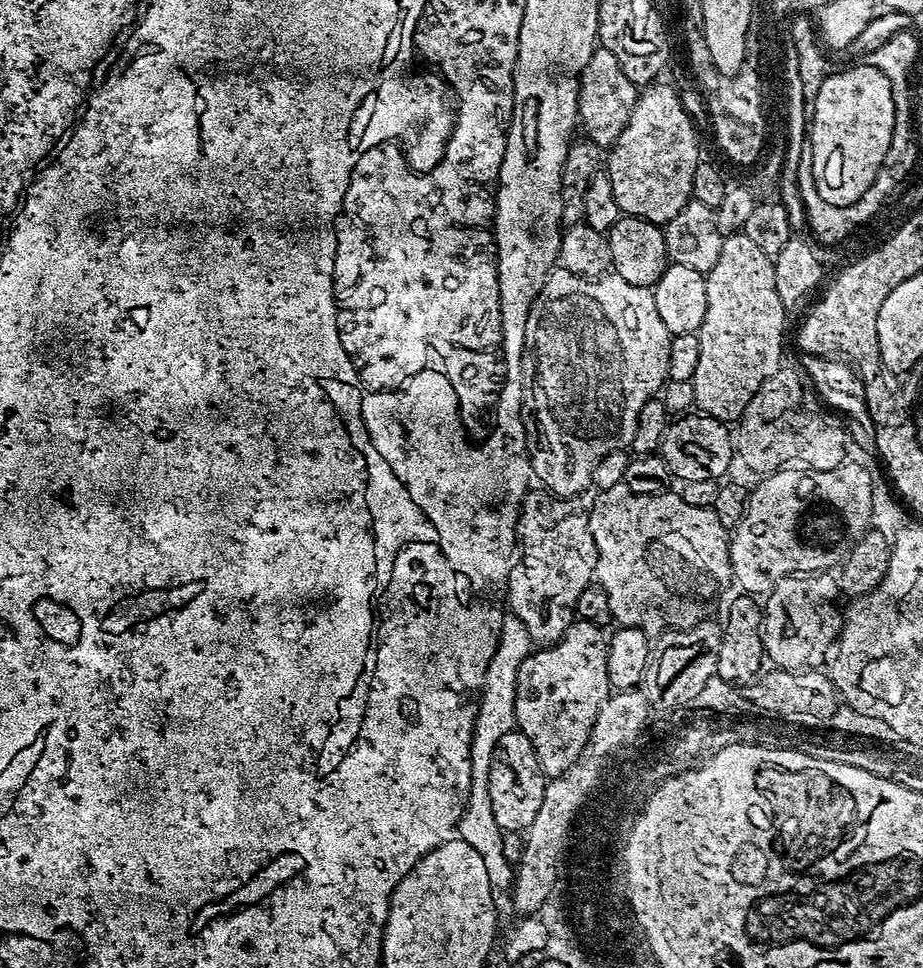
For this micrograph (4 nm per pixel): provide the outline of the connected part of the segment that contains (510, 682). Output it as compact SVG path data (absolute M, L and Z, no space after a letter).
M508 614L505 615L500 633L496 639L494 658L490 658L484 665L482 677L484 688L480 691L480 705L474 722L474 734L470 742L470 790L464 803L464 813L460 819L458 829L459 839L464 840L482 857L486 865L486 875L490 877L490 890L497 909L504 910L510 904L510 893L514 885L514 864L508 861L508 852L504 849L506 834L498 826L494 818L494 806L490 806L490 762L502 734L510 734L516 728L516 711L514 698L518 686L518 666L534 650L530 630L522 626L522 618Z

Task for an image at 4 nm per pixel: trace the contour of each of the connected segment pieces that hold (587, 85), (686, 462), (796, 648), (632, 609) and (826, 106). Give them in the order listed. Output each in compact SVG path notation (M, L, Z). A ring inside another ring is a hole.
M597 47L596 53L585 59L580 69L580 89L578 90L576 115L583 135L596 143L602 150L611 149L612 143L627 126L630 114L636 105L637 85L622 74L618 58L610 50Z
M684 414L673 419L664 432L658 455L664 459L673 477L680 482L719 481L728 472L734 460L734 436L728 433L729 425L703 414Z
M830 572L797 574L780 579L762 604L765 657L777 669L797 670L826 656L843 627L843 615L836 604L841 594L839 579Z
M622 482L597 491L595 493L596 501L592 508L587 509L588 521L590 522L590 534L594 534L594 546L596 547L596 575L595 579L604 587L606 594L610 598L610 610L612 611L612 620L617 625L628 628L640 628L643 632L649 634L659 634L668 629L690 629L700 620L709 619L712 603L727 590L733 587L732 563L730 562L730 532L718 522L718 514L711 507L690 505L684 502L680 494L672 490L665 490L658 494L638 494L630 490Z
M857 63L855 66L845 67L843 71L833 72L827 75L822 82L821 89L818 90L817 100L814 102L814 114L810 119L810 145L813 152L813 176L814 182L817 184L818 192L821 197L835 206L848 206L854 203L858 198L862 198L867 188L874 182L875 176L878 174L882 165L887 158L888 147L890 146L892 131L894 130L894 122L896 115L894 114L894 98L890 90L890 82L886 78L886 74L882 74L882 70L878 70L875 63L868 64Z

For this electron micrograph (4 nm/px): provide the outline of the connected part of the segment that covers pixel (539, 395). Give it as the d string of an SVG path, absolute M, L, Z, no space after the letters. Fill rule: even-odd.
M556 266L549 271L548 277L544 279L544 285L540 287L540 292L534 298L534 302L530 306L530 314L526 318L526 338L524 339L524 349L520 351L520 373L524 376L524 398L523 403L532 411L532 424L530 422L524 424L523 440L528 444L528 451L526 453L527 459L532 459L532 472L541 480L543 487L549 492L553 492L555 496L563 496L565 498L579 497L579 492L584 492L587 488L593 487L592 475L594 470L598 466L598 462L602 462L602 458L606 458L606 454L611 452L619 452L627 449L632 443L634 438L634 430L638 430L638 418L642 414L642 406L646 406L646 402L653 399L663 389L666 381L668 380L668 367L670 366L670 342L672 341L672 333L666 330L666 326L662 323L662 317L658 314L658 306L654 306L654 294L651 288L643 288L642 286L634 286L631 282L626 282L626 278L615 274L605 274L603 276L597 276L595 278L589 278L587 276L576 276L572 272L567 272L562 266Z

